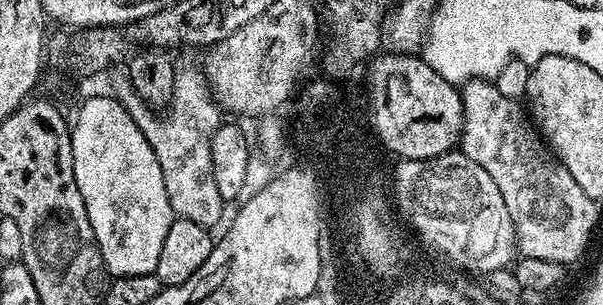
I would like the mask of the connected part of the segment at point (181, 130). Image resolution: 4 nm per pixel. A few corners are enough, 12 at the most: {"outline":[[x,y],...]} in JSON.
{"outline":[[201,68],[175,72],[165,115],[125,72],[109,92],[152,147],[175,218],[214,227],[210,148],[224,124]]}

